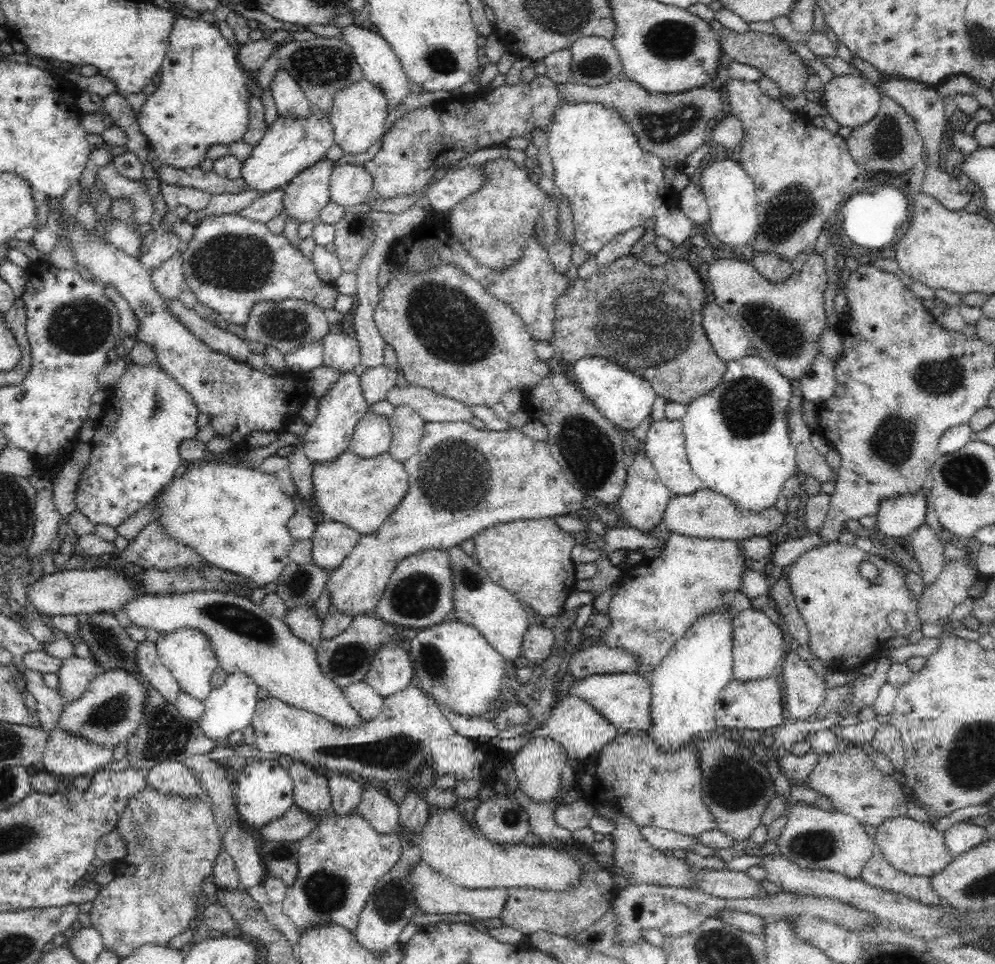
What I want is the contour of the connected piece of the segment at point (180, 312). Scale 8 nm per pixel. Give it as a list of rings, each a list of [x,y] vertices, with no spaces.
[[[179,300],[167,302],[170,312],[179,318],[201,341],[220,354],[232,358],[239,364],[246,364],[251,349],[246,340],[224,331],[202,319],[195,310],[185,308]]]

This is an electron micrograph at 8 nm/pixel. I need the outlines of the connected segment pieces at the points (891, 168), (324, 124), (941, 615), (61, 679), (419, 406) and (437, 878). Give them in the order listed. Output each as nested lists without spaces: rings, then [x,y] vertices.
[[[881,95],[876,116],[867,123],[852,128],[845,141],[850,156],[861,170],[866,168],[870,172],[908,172],[923,160],[923,140],[914,120],[901,104],[886,95]]]
[[[313,110],[305,119],[279,117],[264,132],[258,144],[254,144],[249,156],[242,162],[240,177],[246,181],[246,189],[264,194],[284,188],[305,168],[325,157],[326,150],[334,144],[334,131],[329,118],[320,110]]]
[[[946,560],[942,572],[925,588],[917,601],[916,617],[920,626],[940,625],[942,620],[951,620],[954,608],[969,597],[968,589],[979,578],[977,565]]]
[[[67,657],[58,668],[58,693],[64,702],[79,700],[90,681],[99,673],[98,665],[92,657]]]
[[[402,384],[401,387],[392,387],[387,394],[387,399],[395,406],[406,405],[417,412],[426,422],[471,422],[475,417],[469,405],[462,404],[450,397],[445,397],[432,392],[430,389]]]
[[[422,861],[409,874],[418,910],[424,914],[466,914],[473,920],[501,918],[507,901],[505,888],[470,890],[454,884],[449,878]]]

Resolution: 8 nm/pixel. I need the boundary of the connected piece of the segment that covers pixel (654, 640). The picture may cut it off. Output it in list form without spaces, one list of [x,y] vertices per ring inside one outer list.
[[[671,533],[665,542],[663,551],[658,558],[638,562],[626,570],[621,570],[616,591],[611,595],[606,615],[610,620],[599,644],[614,649],[622,649],[638,661],[632,670],[636,675],[650,678],[651,672],[664,660],[672,647],[684,636],[684,633],[696,622],[698,617],[710,613],[732,613],[734,610],[724,602],[723,595],[727,592],[738,592],[742,570],[747,568],[738,555],[736,541],[716,539],[695,539],[678,533]]]

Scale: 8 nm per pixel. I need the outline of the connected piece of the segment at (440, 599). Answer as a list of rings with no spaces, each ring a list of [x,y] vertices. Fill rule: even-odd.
[[[423,549],[404,557],[404,560],[396,565],[372,614],[378,615],[388,624],[427,629],[444,623],[451,617],[454,604],[452,594],[454,585],[450,579],[448,553],[445,549]]]

